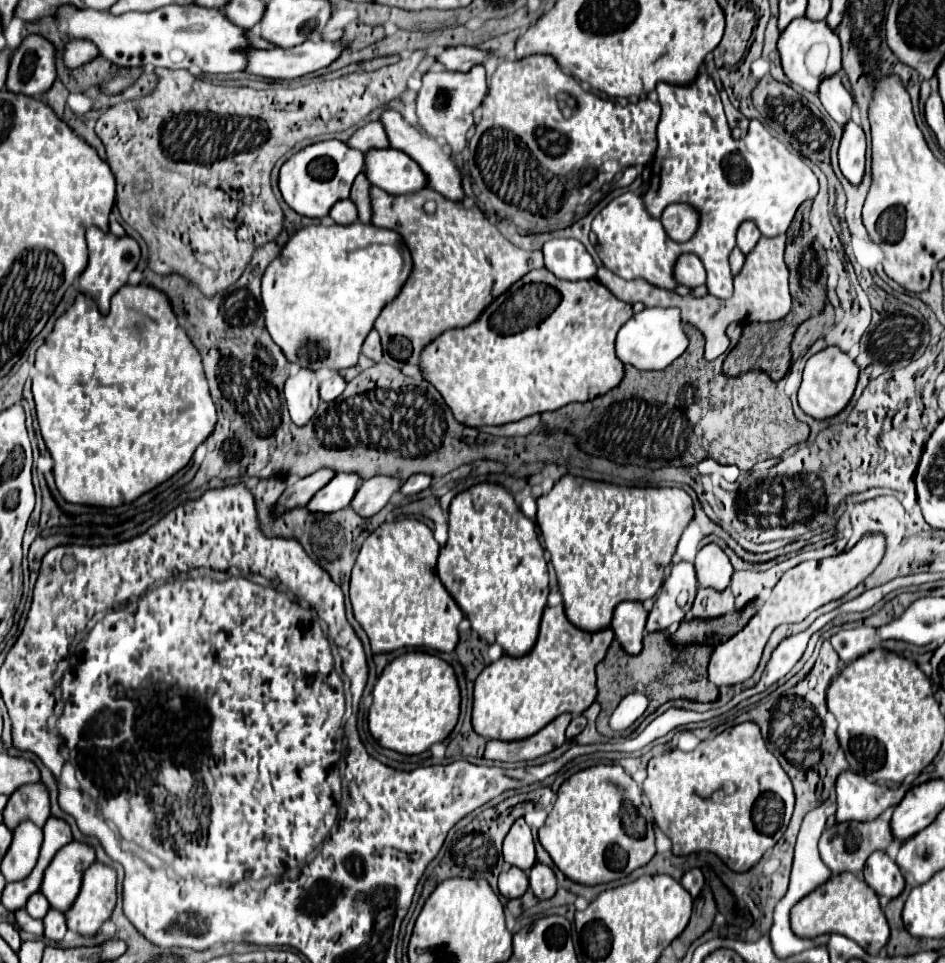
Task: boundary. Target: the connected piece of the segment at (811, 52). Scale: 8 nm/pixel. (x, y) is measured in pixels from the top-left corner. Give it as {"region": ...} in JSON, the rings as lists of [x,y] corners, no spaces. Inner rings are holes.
{"region":[[[796,18],[790,26],[780,34],[778,50],[782,58],[784,74],[790,82],[802,86],[808,92],[818,92],[822,78],[830,78],[830,74],[842,72],[842,48],[834,30],[826,26],[826,22],[812,22],[808,18]]]}

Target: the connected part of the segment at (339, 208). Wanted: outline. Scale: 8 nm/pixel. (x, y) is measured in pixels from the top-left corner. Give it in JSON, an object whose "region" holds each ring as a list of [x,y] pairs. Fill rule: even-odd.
{"region":[[[348,198],[342,202],[336,202],[330,210],[330,216],[338,222],[338,224],[354,224],[358,220],[358,208],[356,204]]]}

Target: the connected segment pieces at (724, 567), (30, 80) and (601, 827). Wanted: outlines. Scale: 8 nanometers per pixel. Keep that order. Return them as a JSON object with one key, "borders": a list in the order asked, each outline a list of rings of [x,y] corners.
{"borders":[[[[706,544],[696,554],[696,576],[698,586],[710,586],[716,590],[724,590],[730,584],[730,576],[734,572],[726,552],[718,544]]],[[[30,34],[10,54],[6,88],[16,94],[34,96],[46,92],[56,76],[54,44],[40,34]]],[[[600,764],[570,776],[558,790],[558,798],[548,814],[546,824],[538,830],[538,838],[554,864],[574,882],[580,884],[602,884],[628,876],[632,870],[648,864],[656,854],[652,816],[642,800],[642,790],[618,764]]]]}

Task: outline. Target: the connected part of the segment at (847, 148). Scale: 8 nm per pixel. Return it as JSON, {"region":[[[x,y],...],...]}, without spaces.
{"region":[[[848,122],[844,128],[838,158],[844,178],[854,186],[860,186],[864,176],[864,164],[866,164],[866,142],[864,142],[862,128],[856,126],[854,122]]]}

